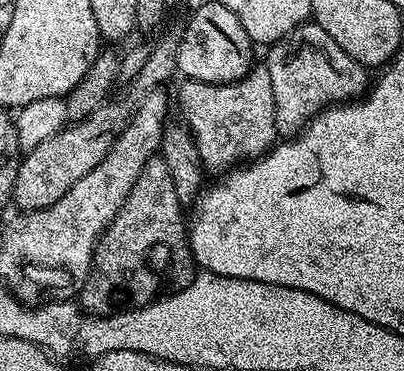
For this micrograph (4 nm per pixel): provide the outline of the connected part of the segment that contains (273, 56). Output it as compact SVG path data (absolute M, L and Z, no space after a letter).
M314 22L299 24L285 39L270 45L266 52L275 131L280 137L290 138L302 132L323 109L354 101L368 91L368 69L351 60L349 54Z

